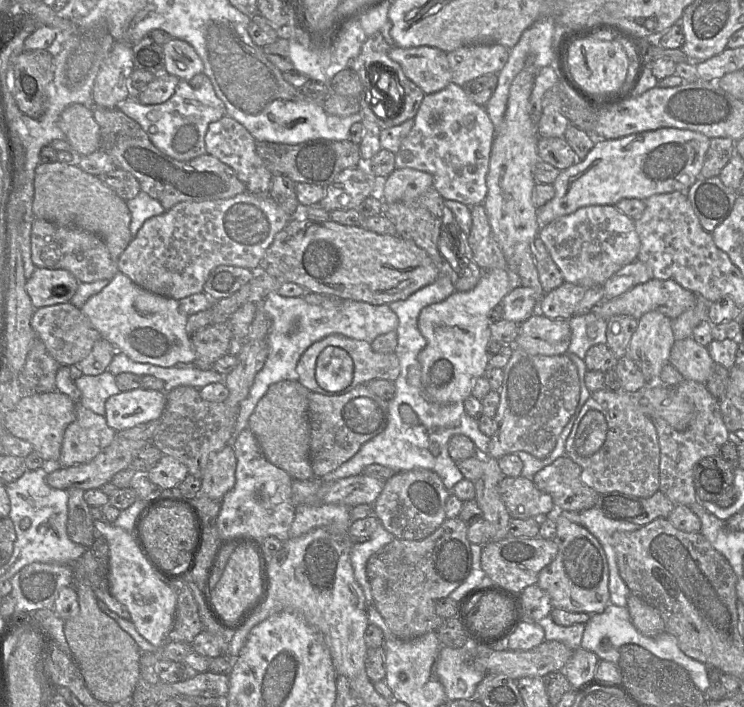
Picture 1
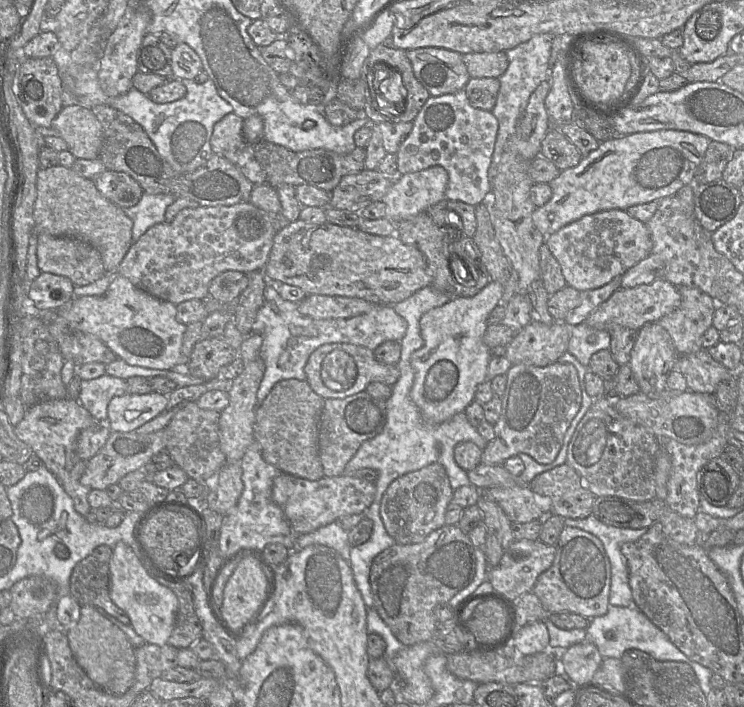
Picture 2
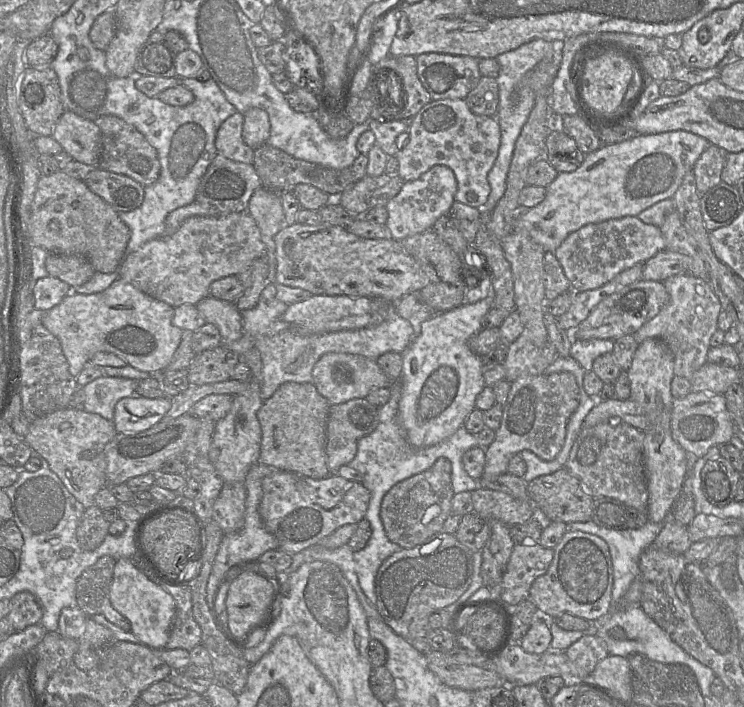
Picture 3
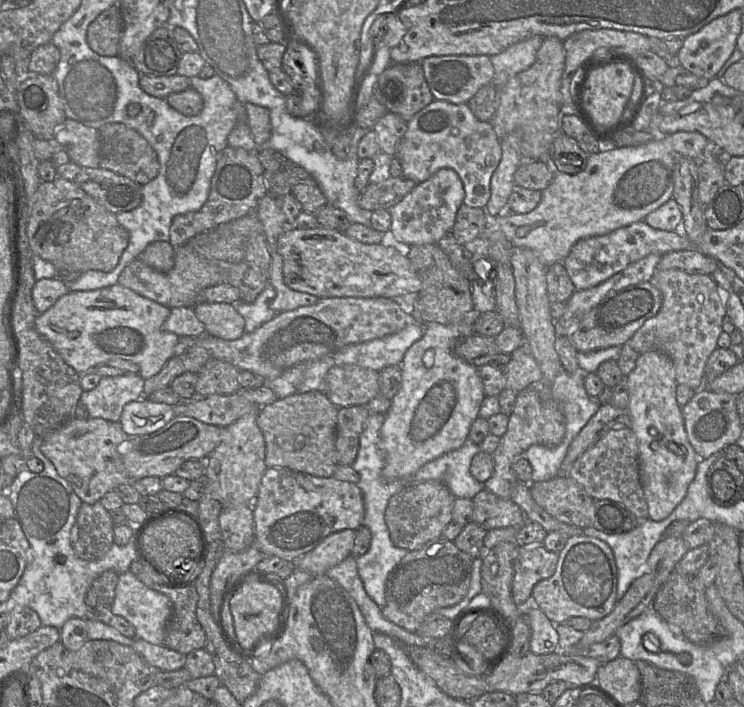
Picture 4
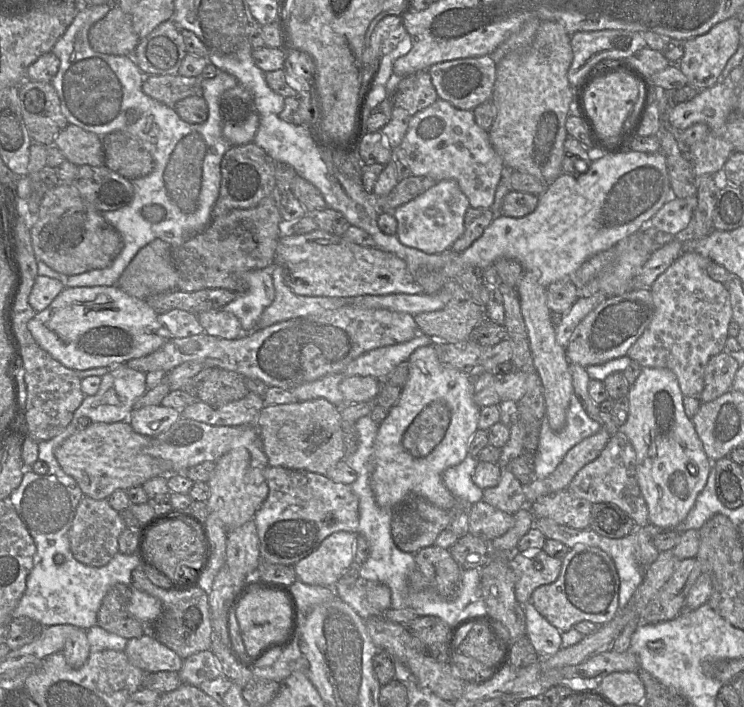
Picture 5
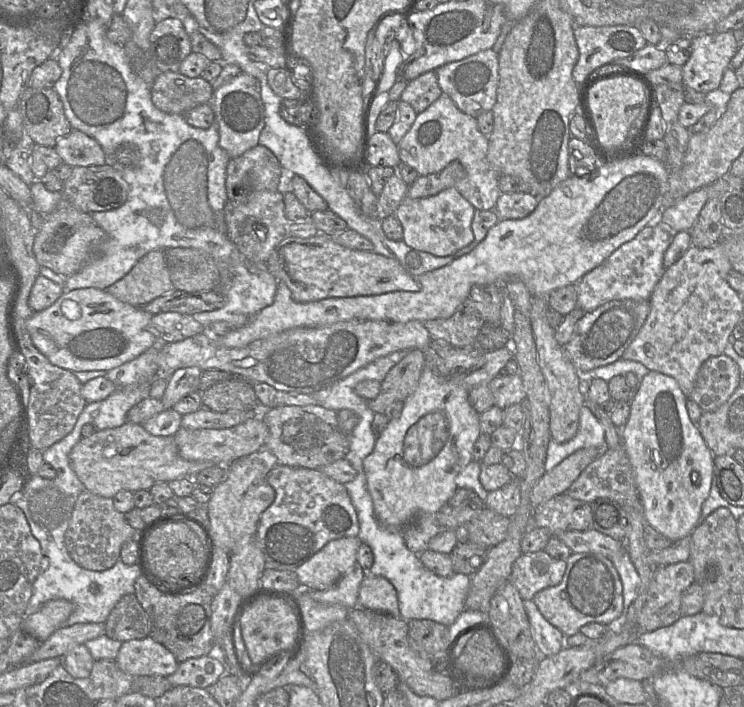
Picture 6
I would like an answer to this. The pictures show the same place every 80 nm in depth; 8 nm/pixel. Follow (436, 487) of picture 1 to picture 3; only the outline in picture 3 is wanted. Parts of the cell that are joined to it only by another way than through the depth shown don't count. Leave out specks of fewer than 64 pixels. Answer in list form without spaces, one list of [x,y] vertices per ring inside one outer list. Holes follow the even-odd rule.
[[[439,458],[429,469],[398,482],[381,503],[380,516],[387,537],[402,548],[411,549],[440,533],[452,513],[453,496],[451,463],[446,458]]]

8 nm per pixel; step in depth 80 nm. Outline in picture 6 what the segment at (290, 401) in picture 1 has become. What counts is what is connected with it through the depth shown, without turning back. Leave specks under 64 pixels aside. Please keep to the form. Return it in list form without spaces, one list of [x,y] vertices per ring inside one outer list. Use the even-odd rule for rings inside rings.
[[[318,404],[261,409],[260,417],[269,429],[264,449],[276,457],[278,464],[313,470],[320,470],[332,462],[345,459],[349,451],[349,436],[339,430],[337,416],[337,412]]]

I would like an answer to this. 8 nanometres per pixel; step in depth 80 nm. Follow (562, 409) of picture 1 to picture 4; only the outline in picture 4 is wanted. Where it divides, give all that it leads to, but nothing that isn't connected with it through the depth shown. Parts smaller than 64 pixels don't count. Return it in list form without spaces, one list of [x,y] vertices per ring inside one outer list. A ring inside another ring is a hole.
[[[529,387],[516,394],[513,412],[508,416],[506,433],[492,454],[494,471],[484,483],[486,490],[493,494],[510,499],[515,485],[519,482],[512,469],[514,459],[524,453],[532,445],[555,447],[561,443],[565,435],[565,417],[553,396],[549,400],[541,400],[538,391]]]

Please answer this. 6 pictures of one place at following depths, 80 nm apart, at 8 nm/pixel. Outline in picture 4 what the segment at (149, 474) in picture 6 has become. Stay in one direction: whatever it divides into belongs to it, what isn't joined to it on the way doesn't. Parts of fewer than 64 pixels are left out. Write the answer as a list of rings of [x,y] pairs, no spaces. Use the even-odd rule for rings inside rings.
[[[72,417],[52,433],[38,436],[42,438],[41,452],[52,462],[57,473],[71,485],[82,502],[88,504],[98,502],[107,492],[115,490],[121,484],[132,484],[135,481],[129,477],[118,451],[118,446],[129,437],[119,421],[112,422],[91,417],[87,419]]]

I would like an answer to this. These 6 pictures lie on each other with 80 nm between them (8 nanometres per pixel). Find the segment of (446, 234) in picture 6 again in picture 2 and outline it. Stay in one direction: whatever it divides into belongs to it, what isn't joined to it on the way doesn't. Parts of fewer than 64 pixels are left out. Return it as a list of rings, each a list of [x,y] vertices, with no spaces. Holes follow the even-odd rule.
[[[440,165],[398,175],[382,200],[387,206],[386,217],[396,224],[427,212],[429,207],[446,199],[448,179],[448,172]]]

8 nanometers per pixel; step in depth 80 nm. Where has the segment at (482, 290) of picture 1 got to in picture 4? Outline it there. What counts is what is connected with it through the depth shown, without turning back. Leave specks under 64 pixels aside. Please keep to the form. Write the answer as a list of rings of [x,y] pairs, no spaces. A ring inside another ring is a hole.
[[[473,309],[455,324],[425,324],[423,337],[406,351],[401,363],[401,386],[380,430],[380,449],[384,459],[381,475],[386,482],[410,479],[426,463],[460,448],[467,440],[472,423],[479,417],[485,395],[478,368],[455,356],[453,346],[459,338],[474,333],[474,323],[479,315],[480,312]]]

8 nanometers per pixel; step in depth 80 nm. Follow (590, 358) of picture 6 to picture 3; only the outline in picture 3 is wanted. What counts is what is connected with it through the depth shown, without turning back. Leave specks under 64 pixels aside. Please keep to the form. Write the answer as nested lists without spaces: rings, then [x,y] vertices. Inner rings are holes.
[[[639,280],[629,284],[602,300],[588,317],[571,334],[580,340],[615,340],[633,335],[645,323],[653,319],[668,304],[669,294],[661,281]]]

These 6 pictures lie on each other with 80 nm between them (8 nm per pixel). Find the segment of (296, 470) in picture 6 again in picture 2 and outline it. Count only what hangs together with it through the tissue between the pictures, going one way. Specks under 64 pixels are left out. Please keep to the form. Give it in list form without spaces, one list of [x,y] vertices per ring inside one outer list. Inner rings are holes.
[[[286,473],[275,477],[273,500],[283,510],[295,535],[313,532],[348,515],[365,513],[376,495],[374,482],[347,475],[310,481]]]

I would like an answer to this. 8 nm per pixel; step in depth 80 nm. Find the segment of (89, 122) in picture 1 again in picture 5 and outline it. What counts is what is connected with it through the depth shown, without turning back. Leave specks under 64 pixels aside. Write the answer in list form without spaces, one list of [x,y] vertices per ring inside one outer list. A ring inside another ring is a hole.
[[[68,124],[55,138],[53,145],[67,161],[76,166],[103,166],[102,138],[76,125]]]

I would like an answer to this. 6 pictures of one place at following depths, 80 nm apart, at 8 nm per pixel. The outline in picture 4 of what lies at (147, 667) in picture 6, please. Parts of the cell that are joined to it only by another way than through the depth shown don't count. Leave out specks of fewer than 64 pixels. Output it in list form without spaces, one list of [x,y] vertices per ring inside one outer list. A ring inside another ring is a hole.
[[[136,639],[132,647],[147,663],[160,671],[179,670],[186,663],[187,655],[164,645],[155,645],[142,639]]]

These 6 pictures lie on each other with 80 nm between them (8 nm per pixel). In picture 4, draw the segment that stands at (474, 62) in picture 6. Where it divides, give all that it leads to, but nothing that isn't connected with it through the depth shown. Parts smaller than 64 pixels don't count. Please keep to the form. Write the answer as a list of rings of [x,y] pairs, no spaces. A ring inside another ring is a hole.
[[[487,55],[429,56],[421,61],[421,65],[434,99],[453,104],[467,104],[481,87],[492,83],[494,78],[494,68]]]

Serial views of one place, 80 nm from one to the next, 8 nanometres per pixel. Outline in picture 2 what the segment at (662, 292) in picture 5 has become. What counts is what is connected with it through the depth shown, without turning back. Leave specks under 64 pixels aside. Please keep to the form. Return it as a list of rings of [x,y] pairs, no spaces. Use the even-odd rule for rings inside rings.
[[[676,287],[681,295],[679,307],[657,323],[671,336],[678,355],[687,355],[703,348],[702,337],[712,326],[718,303],[698,288]]]

